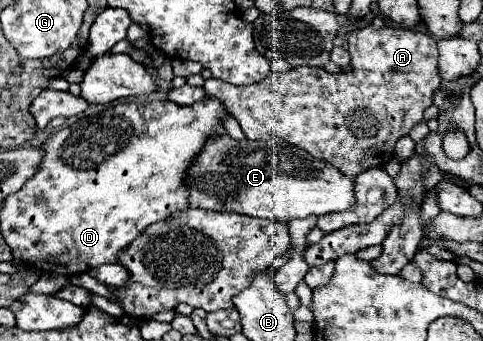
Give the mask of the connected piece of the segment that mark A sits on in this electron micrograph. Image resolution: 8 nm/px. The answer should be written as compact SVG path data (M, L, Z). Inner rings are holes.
M393 26L349 30L349 56L351 70L345 74L329 74L315 66L299 66L285 74L273 72L265 80L249 86L223 84L222 80L210 78L203 87L207 96L219 99L225 110L237 118L245 138L285 140L309 152L313 158L333 164L341 174L355 178L369 168L383 168L393 160L395 142L423 120L423 112L431 106L431 94L439 88L441 76L437 70L437 44L429 34L419 30Z

